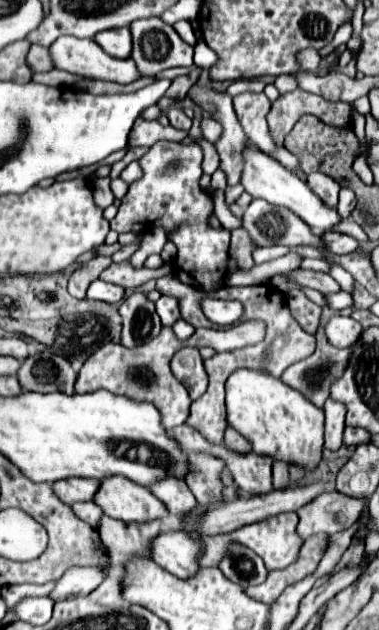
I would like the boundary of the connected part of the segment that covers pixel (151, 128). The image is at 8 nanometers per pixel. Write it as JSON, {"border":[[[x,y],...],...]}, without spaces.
{"border":[[[136,119],[134,129],[130,133],[130,147],[150,147],[160,139],[168,139],[168,141],[182,141],[188,133],[180,131],[172,125],[162,127],[158,121],[144,121],[144,119]]]}

